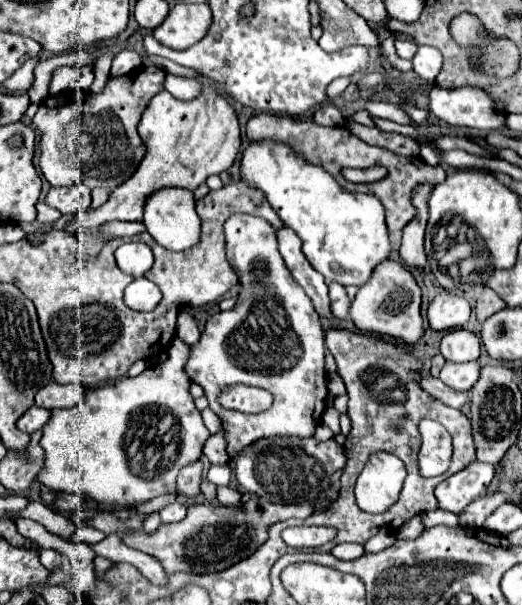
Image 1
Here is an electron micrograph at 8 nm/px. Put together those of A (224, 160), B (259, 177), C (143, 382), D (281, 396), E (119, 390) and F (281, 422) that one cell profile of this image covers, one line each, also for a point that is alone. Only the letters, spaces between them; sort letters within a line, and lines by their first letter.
A
B
C E
D F

